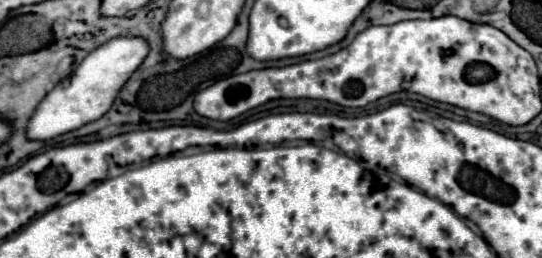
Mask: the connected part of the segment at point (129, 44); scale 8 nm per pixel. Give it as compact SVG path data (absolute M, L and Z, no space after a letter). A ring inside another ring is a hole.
M115 37L103 43L99 49L89 53L79 63L79 67L67 79L63 79L57 87L53 87L45 95L45 99L37 105L25 131L27 139L49 141L53 137L75 131L103 117L113 105L119 85L123 85L123 81L131 77L131 73L139 67L139 61L143 61L145 57L147 57L147 43L141 37Z

